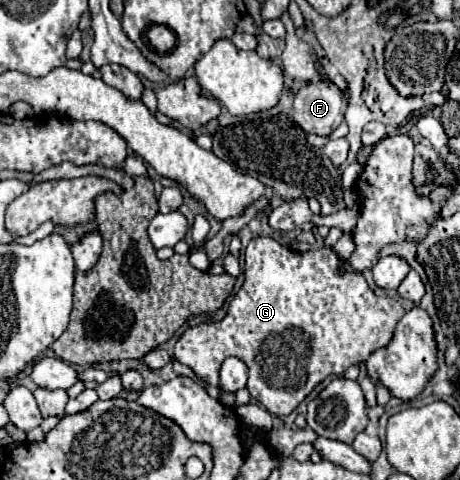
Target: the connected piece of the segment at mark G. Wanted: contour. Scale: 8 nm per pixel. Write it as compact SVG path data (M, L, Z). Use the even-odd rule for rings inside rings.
M255 237L245 249L245 281L229 301L227 315L221 321L201 321L179 335L175 343L175 359L183 365L191 363L191 369L199 377L203 377L209 385L219 387L221 363L229 355L235 355L249 367L247 389L251 397L277 417L289 415L327 375L343 375L345 369L365 363L375 349L385 347L393 337L395 325L405 313L397 299L377 297L361 273L345 271L339 275L339 261L337 253L329 247L303 255L279 245L271 237Z

